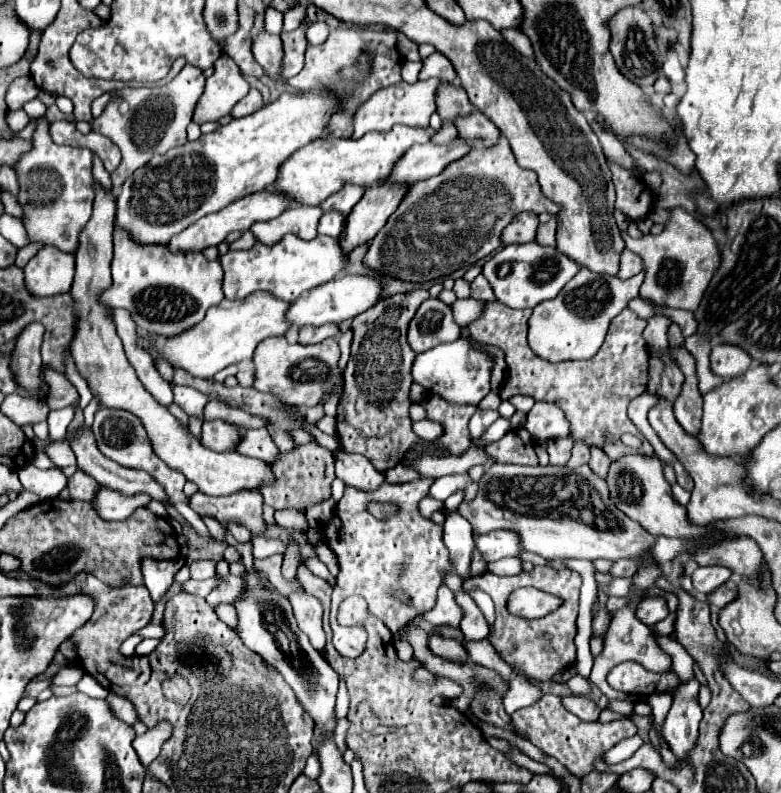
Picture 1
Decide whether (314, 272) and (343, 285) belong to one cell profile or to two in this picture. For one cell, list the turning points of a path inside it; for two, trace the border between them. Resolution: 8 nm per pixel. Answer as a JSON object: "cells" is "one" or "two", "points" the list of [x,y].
{"cells":"two","points":[[292,302],[297,301],[302,296],[306,296],[313,289],[319,287],[319,285],[324,285],[348,271]]}

